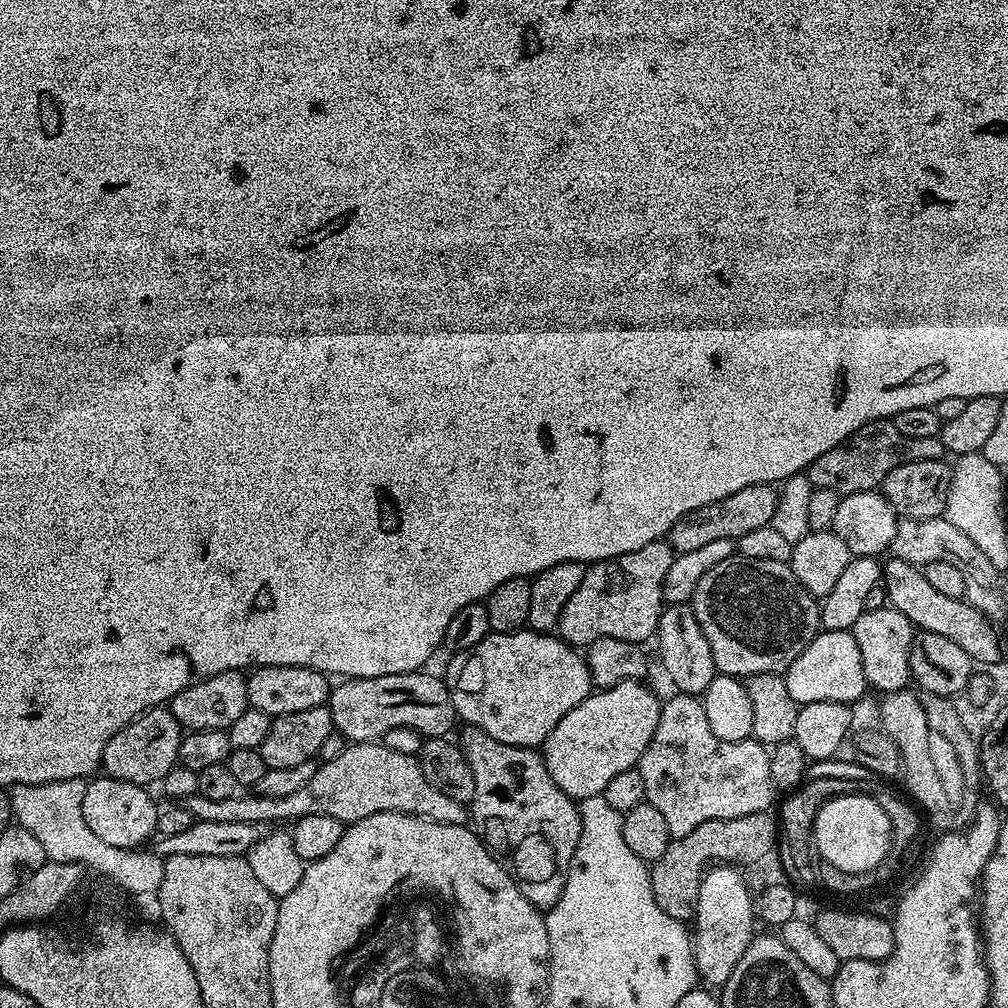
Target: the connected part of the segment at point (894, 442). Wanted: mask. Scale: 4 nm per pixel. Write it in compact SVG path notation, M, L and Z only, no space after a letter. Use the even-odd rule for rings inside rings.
M891 419L871 420L853 434L847 436L841 444L826 450L806 470L813 488L834 490L838 495L849 496L855 492L870 492L881 487L883 479L890 470L900 463L914 462L918 459L941 459L945 455L939 436L934 438L906 438L894 426Z

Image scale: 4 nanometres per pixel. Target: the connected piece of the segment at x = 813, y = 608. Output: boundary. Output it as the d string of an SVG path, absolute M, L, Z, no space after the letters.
M734 554L729 560L718 562L698 578L698 586L692 591L691 606L706 642L714 654L717 673L737 678L747 678L767 672L787 672L788 667L802 654L805 644L816 637L820 627L820 604L817 597L804 591L800 579L792 573L783 560L746 558Z

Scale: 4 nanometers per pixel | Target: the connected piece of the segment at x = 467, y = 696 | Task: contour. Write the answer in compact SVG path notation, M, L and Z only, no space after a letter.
M536 630L489 631L482 642L457 651L453 655L456 657L448 664L446 683L457 717L465 720L465 725L480 729L498 742L519 748L539 749L550 730L554 730L554 726L558 726L558 722L562 722L562 718L566 718L574 706L578 706L594 691L588 661L576 652L579 651L573 645L556 634L541 634Z

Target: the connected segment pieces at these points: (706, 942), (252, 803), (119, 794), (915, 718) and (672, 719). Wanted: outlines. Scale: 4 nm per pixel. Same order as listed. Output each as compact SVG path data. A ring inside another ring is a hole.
M712 866L705 871L700 881L692 954L696 958L699 979L705 985L722 986L726 978L730 978L734 966L738 966L738 958L746 954L746 946L754 935L754 896L749 881L744 876L740 877L735 870L732 866Z
M352 742L341 750L337 756L329 758L325 764L317 767L314 778L304 786L294 790L294 794L285 796L261 796L259 794L237 794L230 798L206 798L202 795L189 796L186 806L193 817L206 822L254 822L269 825L270 820L288 820L295 822L306 814L326 814L330 818L338 818L345 826L356 820L368 818L370 814L379 812L411 812L414 816L423 816L426 820L441 820L443 824L467 825L470 812L465 804L442 794L428 781L420 768L419 759L415 755L407 756L396 748L387 748L384 742Z
M107 774L89 779L84 785L82 798L82 815L86 817L86 826L90 826L90 830L94 830L94 834L102 838L102 842L121 850L127 848L136 850L147 845L157 835L156 809L158 807L157 801L152 801L152 796L148 792L151 791L147 787L129 780L115 780Z
M913 690L911 694L901 694L900 692L889 692L883 697L884 701L880 704L880 720L884 723L883 731L898 746L900 751L900 762L902 765L902 780L908 783L907 795L928 815L930 823L937 826L940 830L948 830L948 822L950 822L950 814L944 812L944 796L942 796L942 788L938 784L938 778L934 774L934 766L930 762L930 754L928 754L928 746L924 736L924 718L922 718L922 704L918 702L921 693Z
M672 694L669 700L665 699L660 706L660 721L654 730L654 738L646 746L646 750L640 755L639 769L644 783L644 798L647 804L654 806L654 810L662 813L662 818L666 822L666 830L675 838L678 836L690 835L692 832L699 833L710 819L730 819L739 818L746 814L755 812L767 812L773 807L772 804L772 780L774 781L774 760L769 749L755 738L739 740L738 742L722 742L714 730L710 730L710 722L706 722L706 710L703 703L692 694Z

